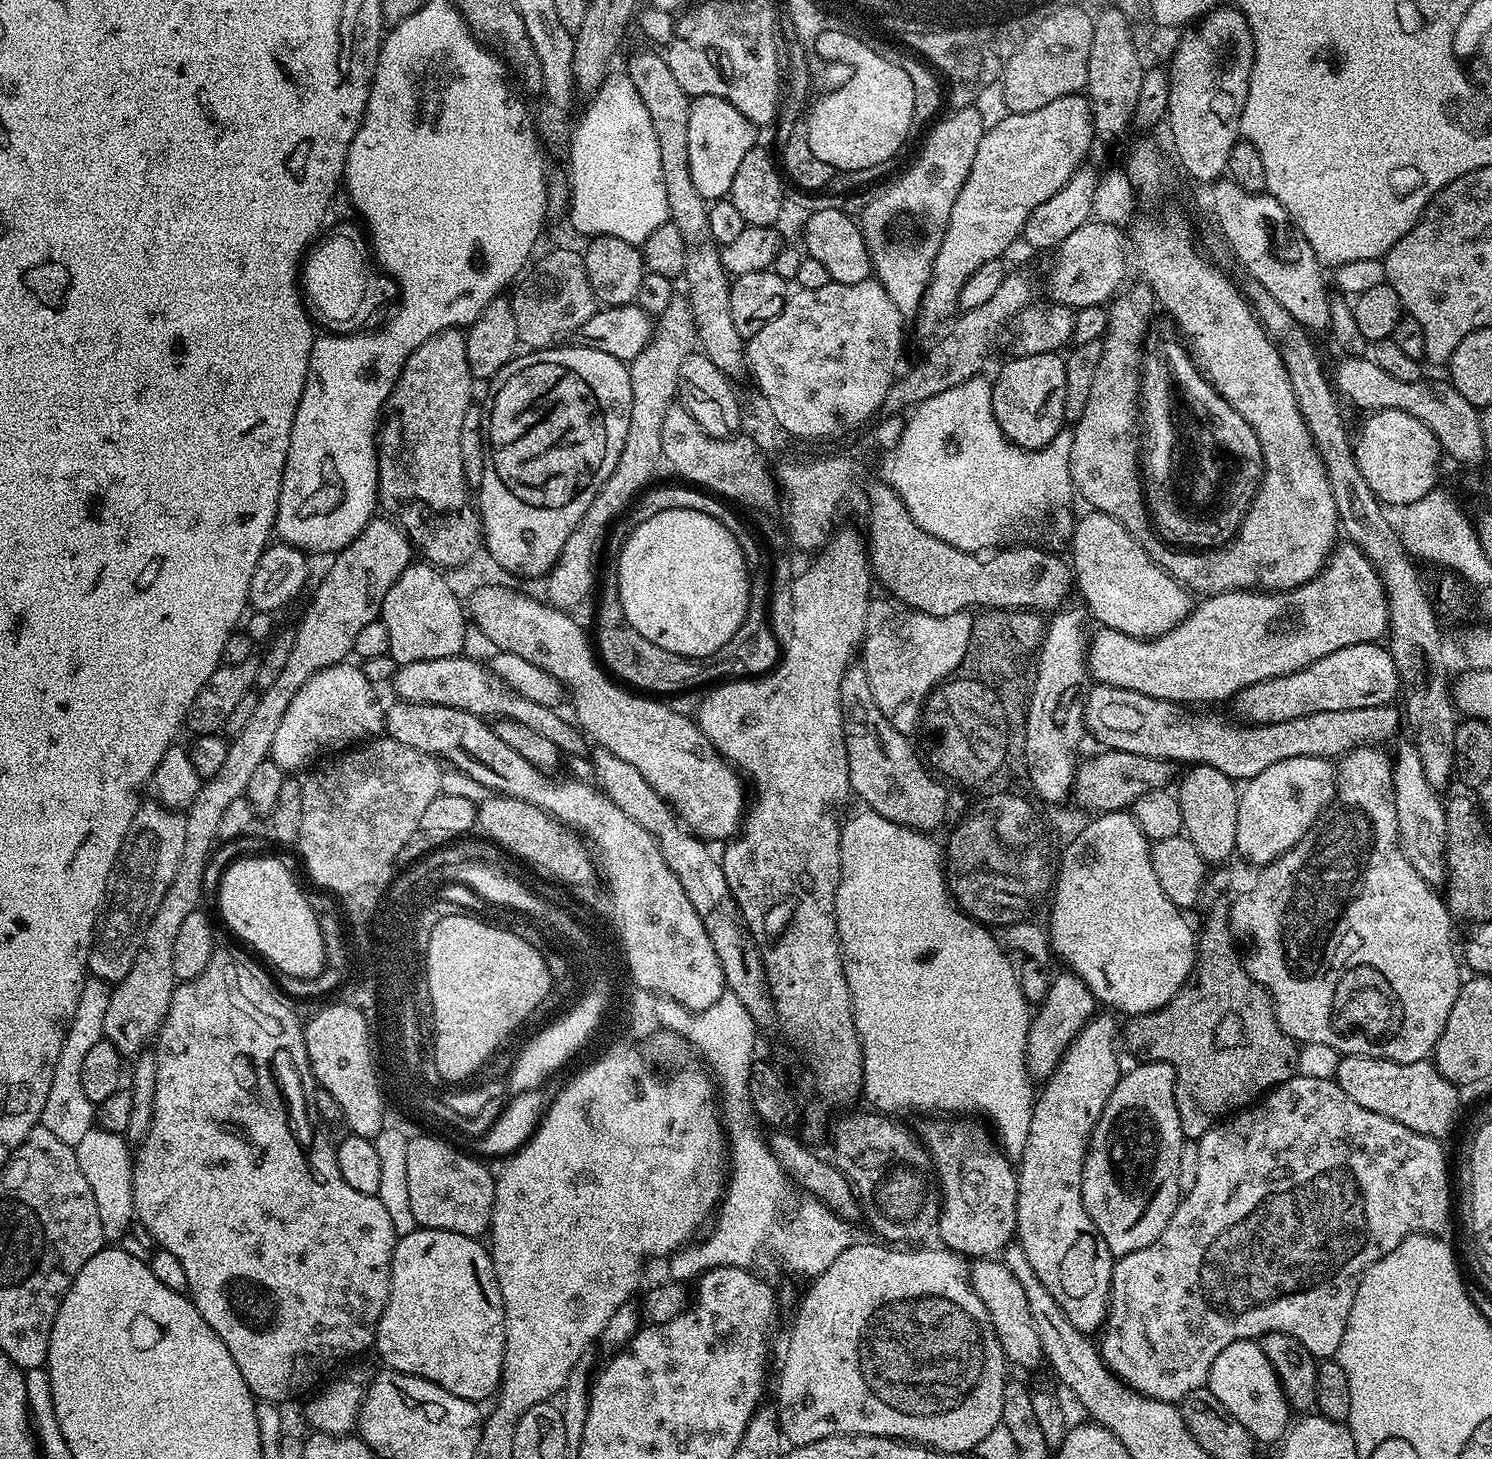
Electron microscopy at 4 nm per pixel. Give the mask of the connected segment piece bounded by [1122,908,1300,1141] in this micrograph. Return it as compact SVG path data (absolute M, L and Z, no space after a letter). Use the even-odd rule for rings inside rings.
M1224 908L1210 909L1204 920L1204 929L1198 932L1192 975L1176 991L1176 997L1158 1010L1129 1019L1128 1025L1122 1028L1122 1040L1128 1043L1125 1044L1127 1051L1144 1062L1161 1060L1163 1064L1174 1066L1178 1118L1185 1137L1190 1140L1199 1140L1221 1118L1249 1107L1282 1082L1297 1075L1296 1063L1300 1053L1297 1041L1291 1040L1278 1026L1272 998L1248 972L1242 956L1240 960L1235 939L1237 937L1229 924L1229 913Z

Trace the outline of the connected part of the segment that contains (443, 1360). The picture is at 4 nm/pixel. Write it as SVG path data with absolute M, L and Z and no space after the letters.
M417 1227L396 1241L388 1301L376 1327L374 1352L393 1372L410 1374L473 1402L491 1401L504 1369L504 1303L492 1265L492 1253L475 1236Z

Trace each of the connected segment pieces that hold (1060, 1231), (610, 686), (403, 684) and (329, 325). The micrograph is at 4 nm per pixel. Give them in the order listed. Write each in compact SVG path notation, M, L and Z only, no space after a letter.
M1103 1014L1093 1016L1092 1021L1074 1038L1074 1042L1070 1042L1068 1053L1064 1055L1062 1062L1054 1070L1054 1074L1043 1081L1041 1088L1044 1089L1041 1092L1039 1089L1032 1105L1030 1134L1026 1134L1026 1146L1018 1158L1018 1171L1016 1174L1016 1236L1018 1237L1018 1243L1022 1246L1022 1250L1026 1250L1026 1258L1030 1258L1030 1266L1034 1266L1042 1286L1046 1286L1046 1290L1050 1290L1050 1294L1054 1294L1054 1302L1058 1302L1058 1306L1062 1306L1062 1314L1066 1314L1066 1318L1070 1318L1070 1322L1074 1324L1076 1329L1085 1334L1099 1333L1104 1317L1108 1315L1108 1291L1112 1285L1112 1266L1114 1263L1111 1250L1106 1246L1098 1226L1094 1226L1090 1214L1086 1214L1086 1206L1082 1202L1082 1170L1084 1169L1084 1156L1088 1152L1088 1141L1092 1138L1092 1131L1097 1118L1102 1114L1114 1086L1120 1081L1121 1077L1118 1062L1116 1061L1118 1048L1112 1045L1115 1040L1118 1040L1118 1024L1116 1028L1115 1020L1117 1017L1112 1016L1103 1016Z
M484 584L472 596L470 620L480 627L481 634L493 644L493 649L518 654L518 658L526 658L526 662L534 662L534 666L558 678L570 693L570 700L572 696L572 704L576 707L575 723L589 737L592 735L599 747L610 750L610 754L622 758L622 762L630 762L630 766L634 766L634 770L638 770L638 774L642 774L642 778L646 778L646 782L654 786L656 793L672 805L676 814L695 835L708 842L727 842L733 839L742 827L746 811L746 784L741 773L720 755L720 751L712 745L710 738L706 738L706 734L702 734L691 715L683 716L682 713L659 704L656 701L659 699L648 694L637 694L617 683L598 663L593 641L589 633L588 636L584 633L583 626L572 617L575 615L540 600L523 596L500 584Z
M468 654L434 658L430 662L401 664L397 667L396 675L392 677L390 684L391 687L396 687L395 695L406 702L450 706L454 710L466 710L481 718L492 715L492 718L521 722L536 734L542 735L542 738L549 739L557 749L567 755L581 755L585 751L585 735L573 723L568 724L558 714L559 711L523 698L516 691L510 690L492 675L487 665L482 666L478 661L471 660Z
M336 228L333 230L333 232L327 232L328 231L325 231L319 238L313 240L310 247L307 249L307 251L305 251L302 257L302 299L313 321L315 321L315 323L319 325L319 327L320 324L322 327L324 327L321 329L327 330L329 333L332 334L352 334L355 333L357 330L363 329L365 325L367 325L364 323L366 323L367 320L370 319L371 316L374 315L375 312L378 311L379 308L382 307L383 304L391 298L391 296L393 299L393 297L397 295L398 289L396 287L395 280L385 275L385 273L378 267L373 253L370 251L369 241L366 239L365 233L361 231L361 229L361 233L356 228Z

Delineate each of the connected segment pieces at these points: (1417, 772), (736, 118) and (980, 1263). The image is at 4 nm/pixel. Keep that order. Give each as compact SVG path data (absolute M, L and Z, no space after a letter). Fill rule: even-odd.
M1415 743L1400 744L1392 760L1392 785L1396 799L1396 817L1400 823L1398 843L1404 857L1422 874L1426 884L1440 886L1448 875L1446 854L1446 814L1439 800L1437 789L1426 782L1426 770L1422 770L1422 758L1418 758Z
M697 96L693 99L687 147L690 178L694 180L694 190L702 194L705 202L715 202L731 193L735 175L742 166L742 158L757 147L756 132L757 125L750 123L742 110L730 106L730 102L713 96Z
M976 1258L970 1264L970 1279L974 1294L982 1298L982 1306L986 1306L990 1314L990 1322L998 1334L1005 1357L1013 1365L1021 1364L1024 1368L1036 1368L1042 1364L1038 1330L1034 1330L1030 1306L1026 1306L1026 1292L1022 1290L1018 1278L1014 1278L1014 1274L1010 1274L1008 1267L999 1259Z

